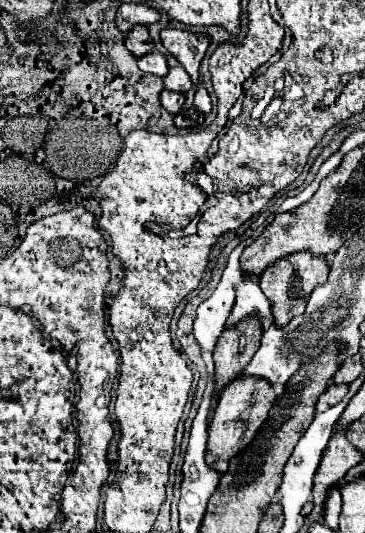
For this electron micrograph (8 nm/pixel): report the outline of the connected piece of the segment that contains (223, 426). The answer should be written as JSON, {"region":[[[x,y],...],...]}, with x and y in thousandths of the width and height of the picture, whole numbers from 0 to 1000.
{"region":[[[655,705],[649,713],[633,713],[595,750],[595,765],[584,773],[584,784],[573,792],[573,822],[567,822],[567,848],[562,863],[573,878],[595,886],[616,886],[616,874],[649,848],[666,848],[688,829],[693,818],[715,807],[721,788],[732,788],[737,769],[753,758],[753,735],[748,724],[726,709],[704,705]]]}

